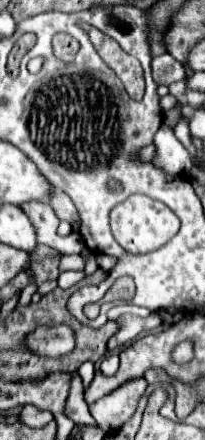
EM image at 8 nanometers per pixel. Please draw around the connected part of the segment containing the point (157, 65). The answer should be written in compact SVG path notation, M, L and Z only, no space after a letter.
M169 53L155 57L151 69L153 69L153 79L159 85L171 85L173 81L179 81L181 77L185 77L183 65L179 61L175 61L173 57L169 57Z

